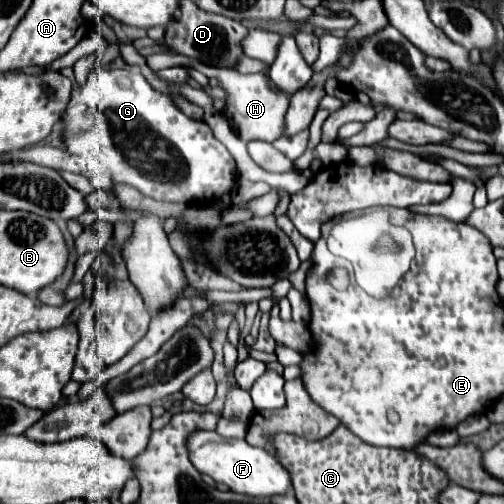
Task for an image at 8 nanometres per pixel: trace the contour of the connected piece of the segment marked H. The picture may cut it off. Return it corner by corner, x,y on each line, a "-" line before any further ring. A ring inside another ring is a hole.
197,62
194,67
197,67
208,78
218,78
220,80
220,88
224,88
228,92
228,110
224,112
224,116
240,132
244,142
250,142
250,140
274,142
280,136
284,136
284,112
288,108
290,94
272,92
270,86
268,86
266,76
262,72
240,74
240,72
226,70
222,66
204,62

